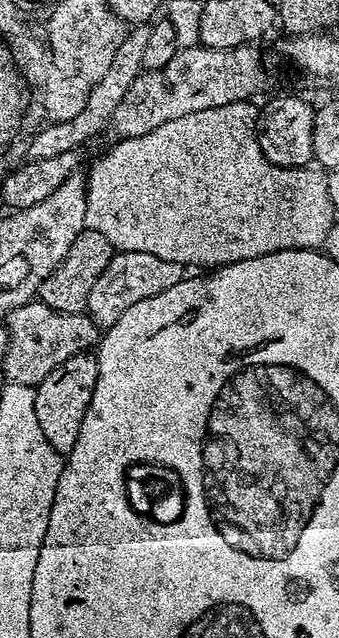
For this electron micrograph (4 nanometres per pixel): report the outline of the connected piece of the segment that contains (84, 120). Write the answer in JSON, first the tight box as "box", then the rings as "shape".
{"box":[32,25,150,159],"shape":[[[136,25],[127,32],[124,42],[120,45],[118,53],[114,57],[114,61],[111,62],[110,70],[106,72],[106,77],[92,89],[82,113],[68,123],[55,123],[51,131],[45,131],[44,135],[41,135],[35,146],[32,147],[33,155],[37,155],[39,159],[58,157],[58,153],[70,153],[83,148],[83,143],[90,142],[99,131],[107,132],[109,130],[114,117],[114,109],[118,109],[122,97],[126,97],[130,85],[134,85],[134,81],[144,70],[142,56],[144,50],[146,50],[146,41],[149,37],[150,26],[148,25]]]}

